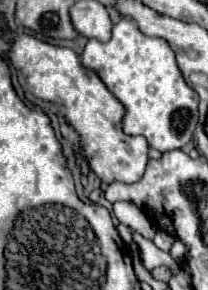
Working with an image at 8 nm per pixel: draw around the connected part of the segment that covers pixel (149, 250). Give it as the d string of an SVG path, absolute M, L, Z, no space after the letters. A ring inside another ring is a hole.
M135 234L135 242L137 242L137 246L139 246L141 252L143 252L143 266L145 266L149 272L151 272L153 268L157 268L157 266L169 266L169 268L173 270L173 274L179 272L179 264L171 258L169 252L159 250L151 240L145 240L145 238L139 236L139 234Z

